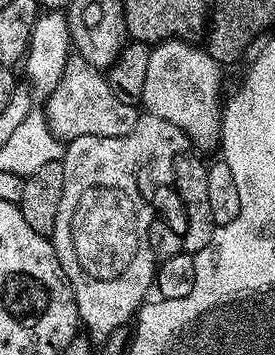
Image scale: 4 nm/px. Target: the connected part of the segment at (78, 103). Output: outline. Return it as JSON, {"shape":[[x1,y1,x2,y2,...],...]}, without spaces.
{"shape":[[75,53,69,54,61,79,42,107,52,136,61,141,71,141,78,137,122,137,134,129,138,118,136,110,133,104,118,101,118,97,110,93,110,85,101,68,90,65]]}

